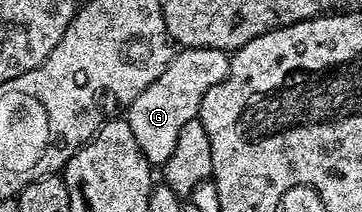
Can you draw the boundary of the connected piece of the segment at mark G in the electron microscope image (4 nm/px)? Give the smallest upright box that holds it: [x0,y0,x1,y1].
[126,47,229,165]

